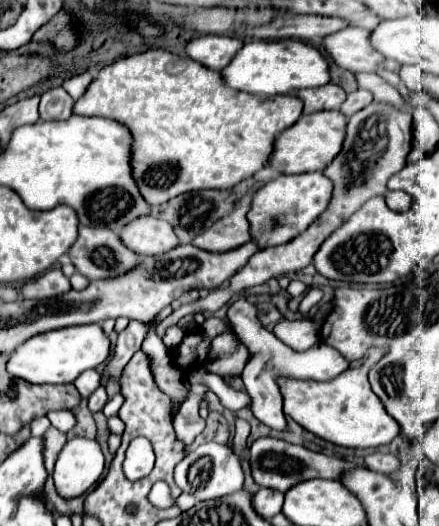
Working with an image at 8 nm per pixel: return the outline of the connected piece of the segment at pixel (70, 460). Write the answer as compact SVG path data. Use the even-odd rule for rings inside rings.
M72 438L64 444L52 472L56 490L64 498L76 498L92 488L104 470L104 454L96 440Z

